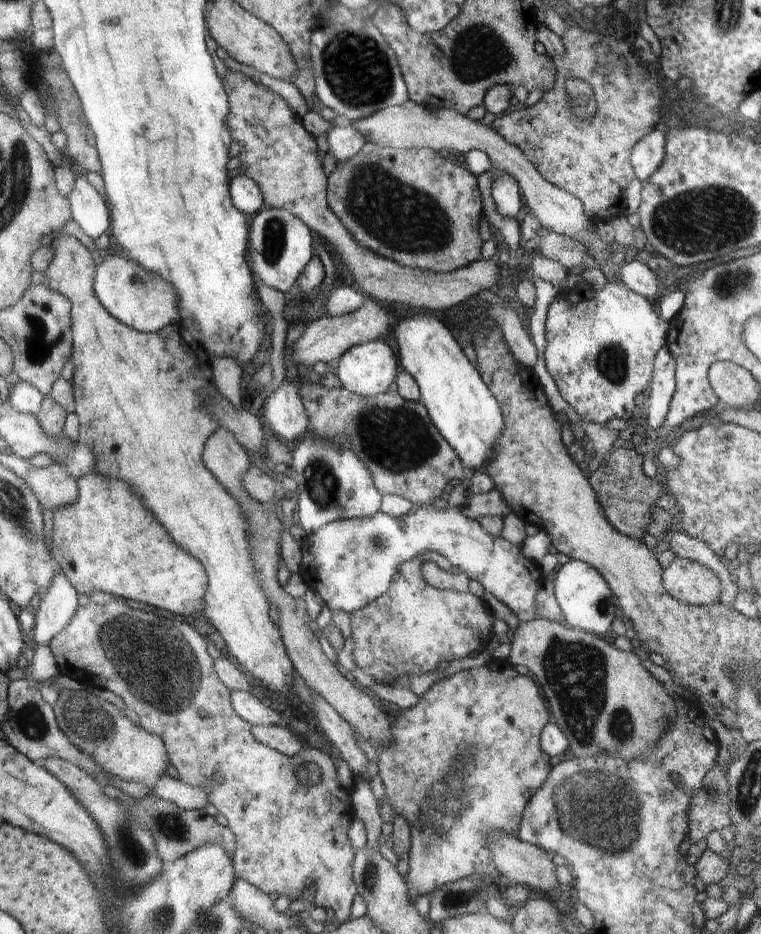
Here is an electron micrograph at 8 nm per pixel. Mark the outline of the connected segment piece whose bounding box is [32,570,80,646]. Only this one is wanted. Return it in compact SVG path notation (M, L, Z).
M62 571L56 572L52 586L38 599L32 611L35 617L34 639L40 646L49 646L50 640L72 622L74 612L80 608L78 594Z

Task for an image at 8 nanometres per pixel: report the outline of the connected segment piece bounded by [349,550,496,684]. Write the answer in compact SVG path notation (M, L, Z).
M428 550L416 556L414 560L400 564L396 568L396 574L392 576L390 590L349 616L351 637L355 642L352 658L358 667L382 682L392 684L400 676L418 674L418 668L426 672L426 670L432 670L440 660L452 661L483 650L487 640L492 637L492 627L496 619L494 614L487 609L483 599L476 597L470 591L458 592L432 587L424 580L421 572L421 563L428 560L436 562L448 572L452 570L453 564L445 556Z

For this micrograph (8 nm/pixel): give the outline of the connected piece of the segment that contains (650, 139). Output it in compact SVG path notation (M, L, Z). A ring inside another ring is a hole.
M660 130L648 132L632 148L631 164L635 177L644 186L644 182L662 166L664 162L665 133Z

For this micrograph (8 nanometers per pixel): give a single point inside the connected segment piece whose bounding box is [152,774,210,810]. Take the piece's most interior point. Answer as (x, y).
(185, 796)

